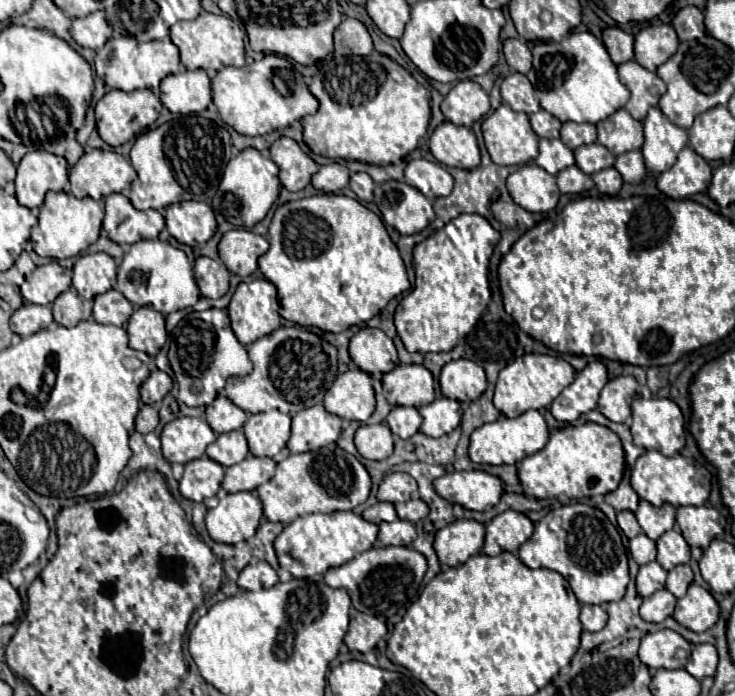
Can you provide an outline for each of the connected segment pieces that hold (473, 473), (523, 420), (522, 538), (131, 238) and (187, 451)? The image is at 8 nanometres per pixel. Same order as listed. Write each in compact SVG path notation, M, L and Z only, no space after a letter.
M462 470L436 478L434 490L452 504L482 512L500 502L504 486L498 476L492 476L484 470Z
M528 410L518 418L502 416L496 422L476 428L470 436L468 454L472 462L478 462L478 464L516 464L522 458L542 450L546 442L548 442L548 426L544 416L538 410Z
M506 510L494 516L486 524L486 540L484 540L484 554L496 556L504 550L518 552L518 548L532 536L534 524L528 516L516 510Z
M110 194L102 226L116 244L132 244L144 238L158 238L164 230L164 216L158 210L136 210L124 194Z
M176 418L164 426L160 440L168 462L186 464L200 458L206 446L216 440L216 434L202 418Z

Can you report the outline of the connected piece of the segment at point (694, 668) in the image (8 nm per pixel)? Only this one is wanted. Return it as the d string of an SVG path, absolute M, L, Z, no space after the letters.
M696 644L692 648L692 656L686 664L686 670L702 680L706 676L714 676L716 674L716 666L718 666L718 652L712 644Z

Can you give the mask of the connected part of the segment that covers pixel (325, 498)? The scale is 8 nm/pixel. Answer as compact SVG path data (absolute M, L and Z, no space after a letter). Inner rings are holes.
M328 446L314 452L290 454L276 466L276 474L266 484L260 484L256 492L264 504L264 516L270 522L290 524L298 516L314 512L352 510L368 500L370 486L370 476L356 456L338 446Z

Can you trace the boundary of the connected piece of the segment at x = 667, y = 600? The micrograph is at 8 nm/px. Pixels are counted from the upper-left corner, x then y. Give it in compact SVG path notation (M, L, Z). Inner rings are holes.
M658 590L656 594L648 596L642 606L640 606L640 616L646 622L664 622L664 618L672 616L676 606L676 598L674 594L670 594L668 590Z

